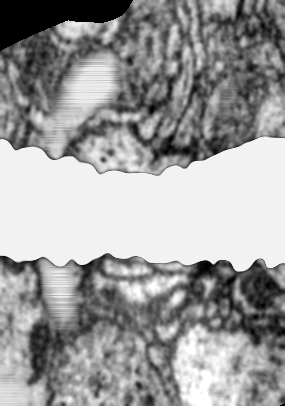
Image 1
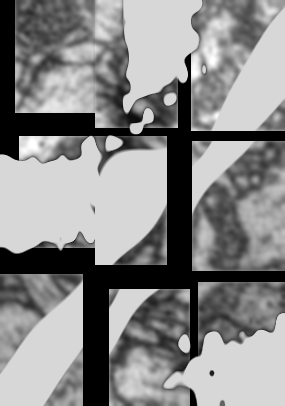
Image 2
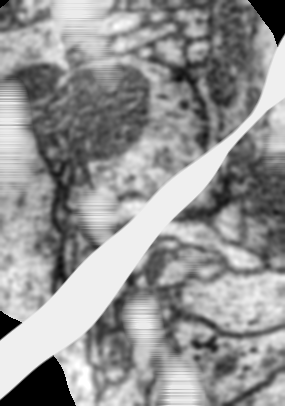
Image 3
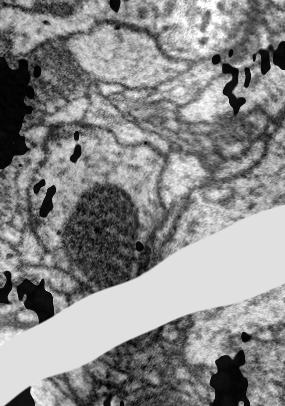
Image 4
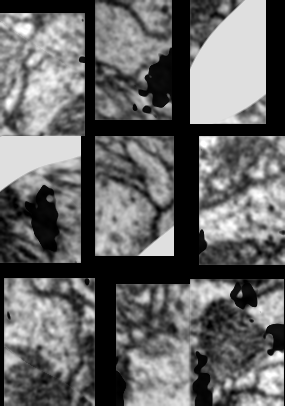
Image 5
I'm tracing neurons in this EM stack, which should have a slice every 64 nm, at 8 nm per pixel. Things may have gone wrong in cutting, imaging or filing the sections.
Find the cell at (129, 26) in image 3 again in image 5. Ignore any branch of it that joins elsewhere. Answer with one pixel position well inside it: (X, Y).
(162, 191)

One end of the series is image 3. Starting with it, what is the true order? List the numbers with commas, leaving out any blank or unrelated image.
3, 4, 5, 2, 1

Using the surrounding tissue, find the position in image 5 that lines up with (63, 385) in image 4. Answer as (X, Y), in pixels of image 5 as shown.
(139, 188)

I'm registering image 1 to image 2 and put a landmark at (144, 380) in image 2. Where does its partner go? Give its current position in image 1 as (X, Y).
(5, 279)

